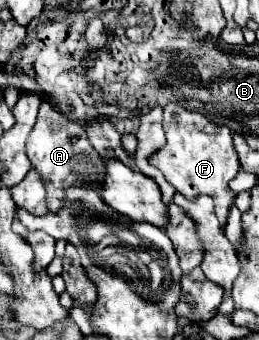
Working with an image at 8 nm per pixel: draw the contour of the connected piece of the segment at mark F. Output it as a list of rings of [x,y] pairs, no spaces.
[[[179,103],[165,105],[163,127],[167,143],[163,151],[151,155],[151,165],[163,171],[165,179],[187,199],[195,201],[197,195],[209,195],[215,201],[215,213],[219,217],[221,229],[225,229],[229,209],[235,201],[235,193],[229,189],[229,181],[241,169],[229,127],[209,121],[197,111],[187,111]]]

